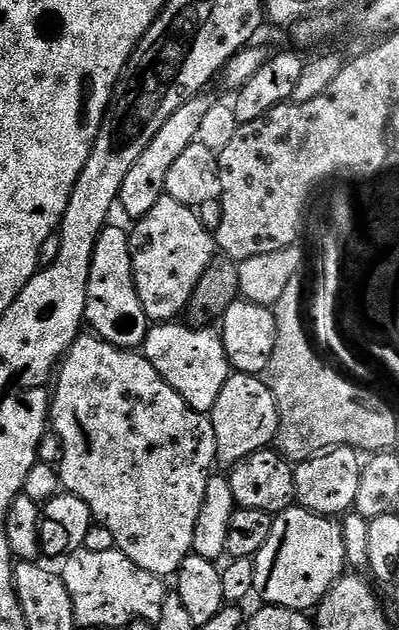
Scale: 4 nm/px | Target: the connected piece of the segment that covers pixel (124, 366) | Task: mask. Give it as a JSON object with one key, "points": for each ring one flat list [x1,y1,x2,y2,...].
{"points":[[83,333,75,340,74,347,63,356,57,368,57,382,54,384,51,396,49,419,53,424,54,434,58,435,63,445,63,457,57,464,62,486,70,494,81,497,87,502,92,516,113,533,116,548,123,551,137,566,160,577,174,576,188,555,192,554,195,546,197,519,201,517,201,505,205,501,207,482,217,467,215,457,217,437,213,431,210,414,194,411,185,397,163,379,161,373,147,360,146,355,135,349,116,347,114,343,109,342,98,333]]}

